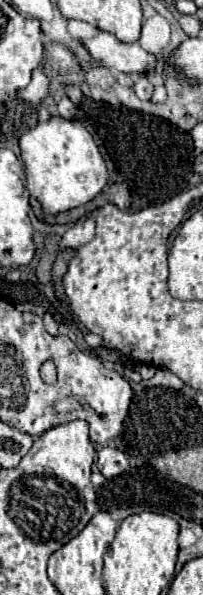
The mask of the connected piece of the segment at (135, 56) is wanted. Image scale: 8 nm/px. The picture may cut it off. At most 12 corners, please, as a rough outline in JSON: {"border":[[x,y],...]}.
{"border":[[101,28],[81,42],[109,70],[147,74],[155,58]]}

